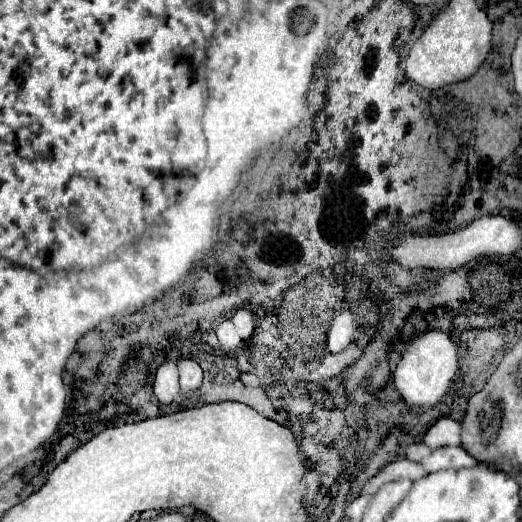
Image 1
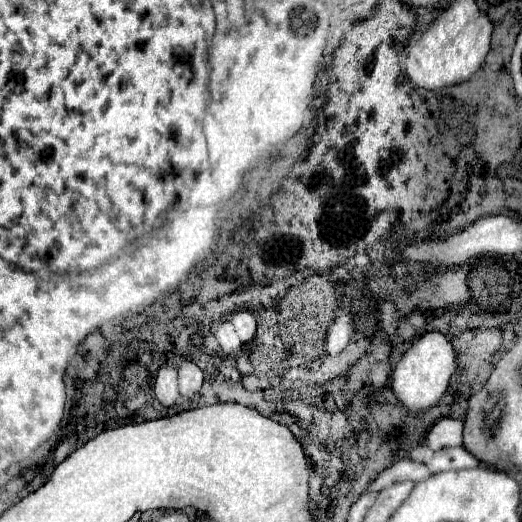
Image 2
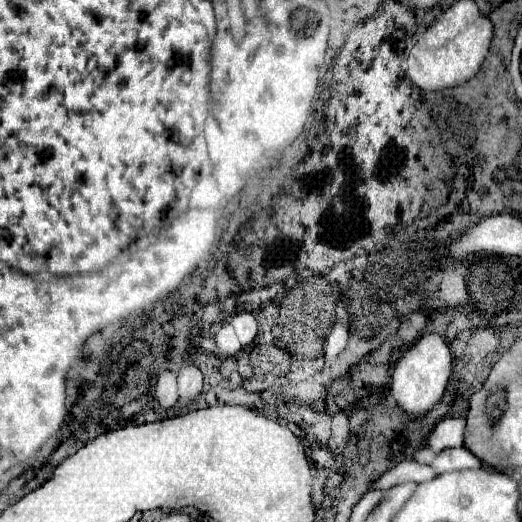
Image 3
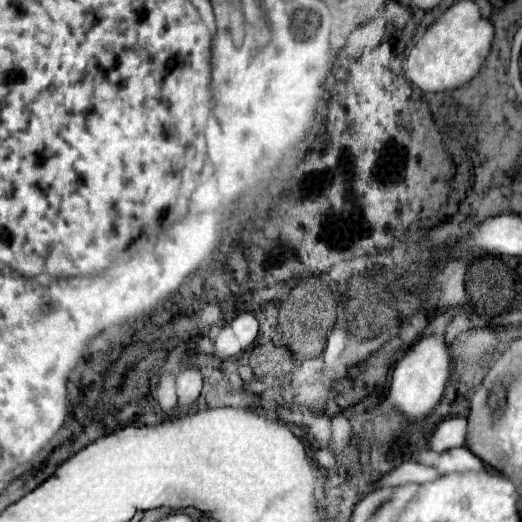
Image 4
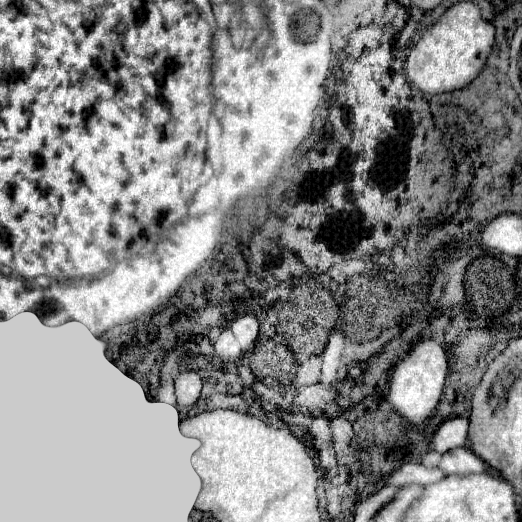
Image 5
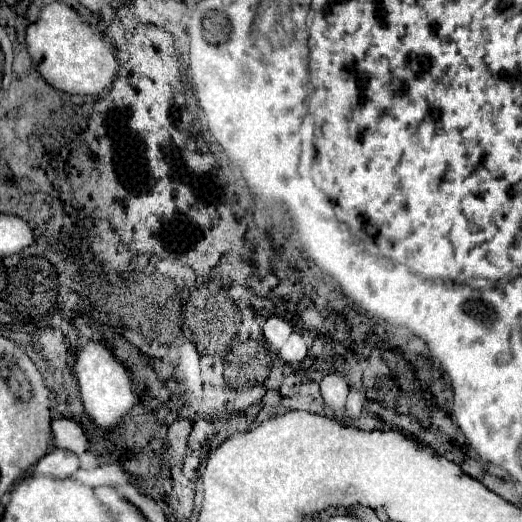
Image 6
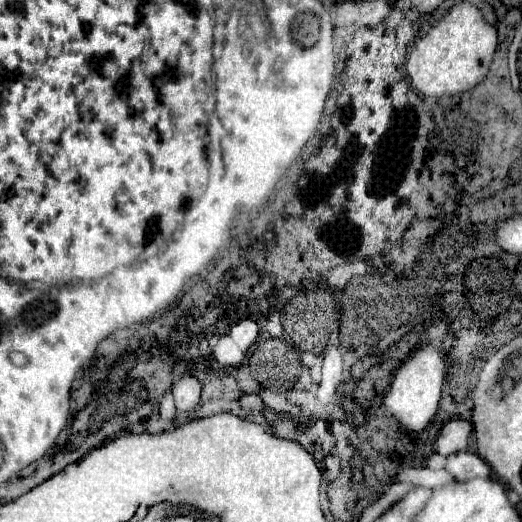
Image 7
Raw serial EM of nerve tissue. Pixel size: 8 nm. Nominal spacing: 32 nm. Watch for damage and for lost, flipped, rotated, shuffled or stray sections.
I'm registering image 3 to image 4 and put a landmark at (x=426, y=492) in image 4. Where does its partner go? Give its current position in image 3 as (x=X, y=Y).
(x=426, y=492)

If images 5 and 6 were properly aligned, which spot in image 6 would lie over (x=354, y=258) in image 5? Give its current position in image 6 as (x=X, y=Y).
(x=167, y=258)

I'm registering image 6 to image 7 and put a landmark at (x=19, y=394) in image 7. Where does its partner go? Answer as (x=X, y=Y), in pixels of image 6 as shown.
(x=502, y=394)

